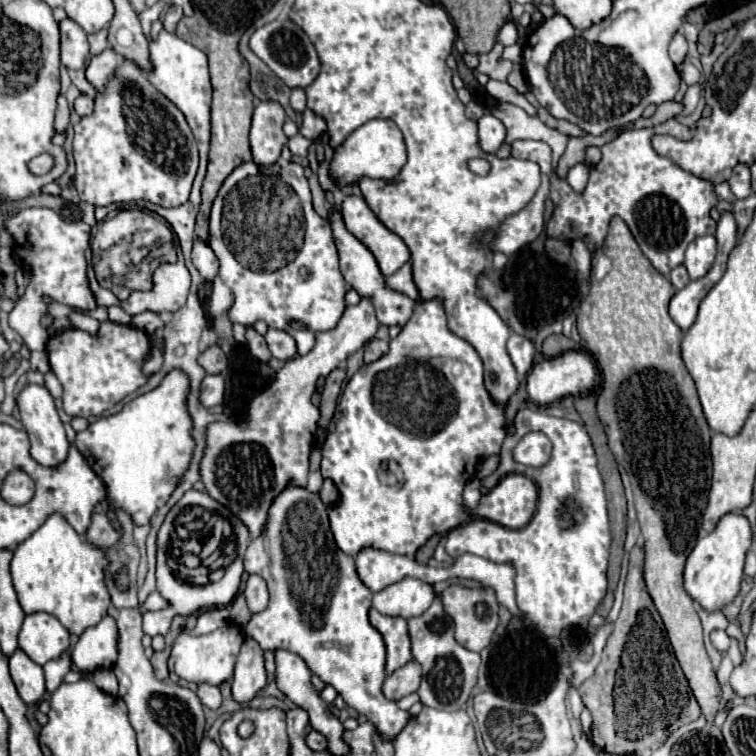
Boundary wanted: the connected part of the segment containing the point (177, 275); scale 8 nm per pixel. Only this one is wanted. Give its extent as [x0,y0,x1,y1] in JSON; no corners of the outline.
[86,245,190,316]

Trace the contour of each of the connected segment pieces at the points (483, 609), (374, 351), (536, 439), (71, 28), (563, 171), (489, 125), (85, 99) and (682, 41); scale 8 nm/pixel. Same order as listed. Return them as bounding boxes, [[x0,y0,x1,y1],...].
[[442,586,498,652],[364,340,388,364],[514,432,550,466],[60,18,90,70],[556,134,600,178],[478,114,506,154],[74,94,94,116],[670,32,688,64]]

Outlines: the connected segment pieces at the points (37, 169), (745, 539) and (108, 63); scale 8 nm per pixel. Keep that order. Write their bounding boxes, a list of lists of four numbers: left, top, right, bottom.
[[30,154,54,174],[684,512,752,612],[86,48,118,90]]

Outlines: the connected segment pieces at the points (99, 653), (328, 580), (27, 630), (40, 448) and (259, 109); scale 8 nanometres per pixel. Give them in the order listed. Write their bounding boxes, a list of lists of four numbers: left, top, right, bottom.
[[72,616,118,674],[244,486,410,740],[18,612,70,666],[18,384,70,468],[250,100,288,166]]

